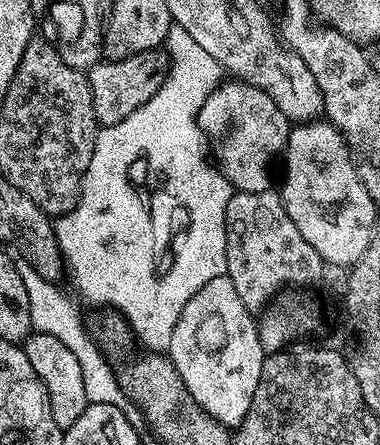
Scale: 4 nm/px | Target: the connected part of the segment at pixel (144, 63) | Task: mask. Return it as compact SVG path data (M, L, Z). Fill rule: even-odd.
M151 49L117 61L102 59L87 70L97 126L122 123L122 119L126 119L126 115L134 115L134 111L142 107L142 103L150 103L150 99L158 95L158 87L162 87L166 79L169 64L167 52Z

